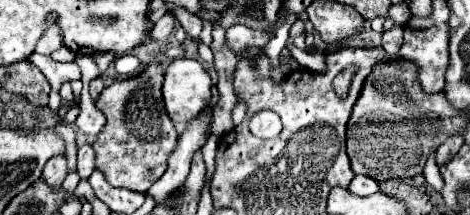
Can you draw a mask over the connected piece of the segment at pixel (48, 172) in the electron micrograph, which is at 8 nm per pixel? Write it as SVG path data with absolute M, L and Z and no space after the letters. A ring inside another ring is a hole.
M57 156L57 158L51 158L51 160L45 164L43 180L45 180L51 188L59 190L61 184L63 184L63 180L65 180L65 176L67 176L67 160L65 160L65 158Z

